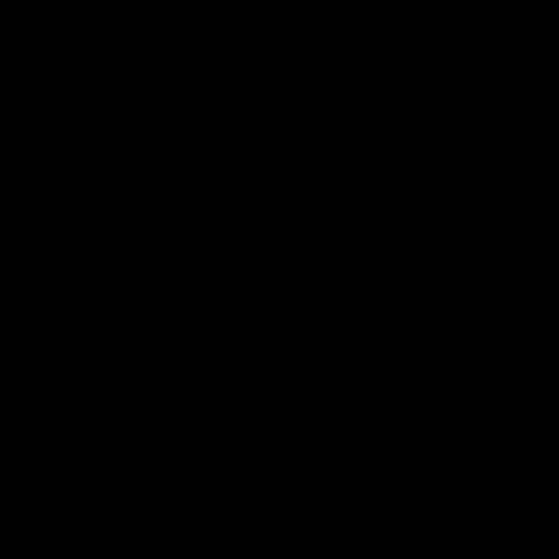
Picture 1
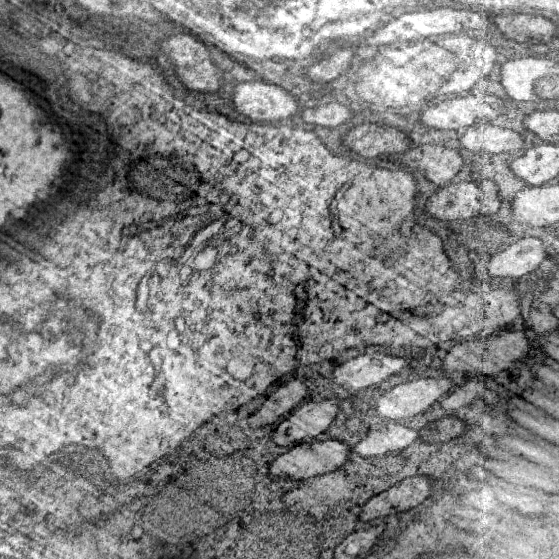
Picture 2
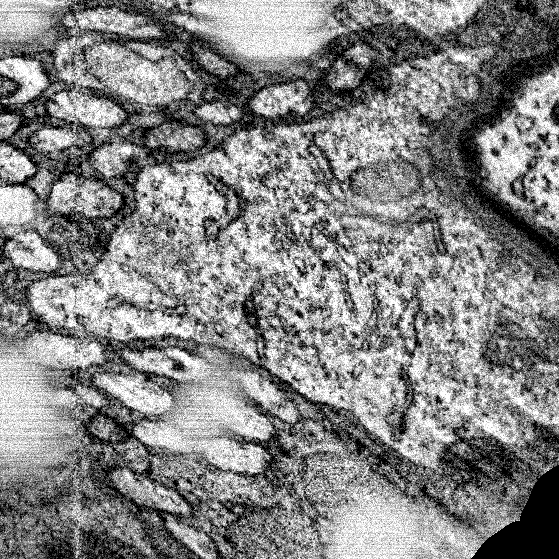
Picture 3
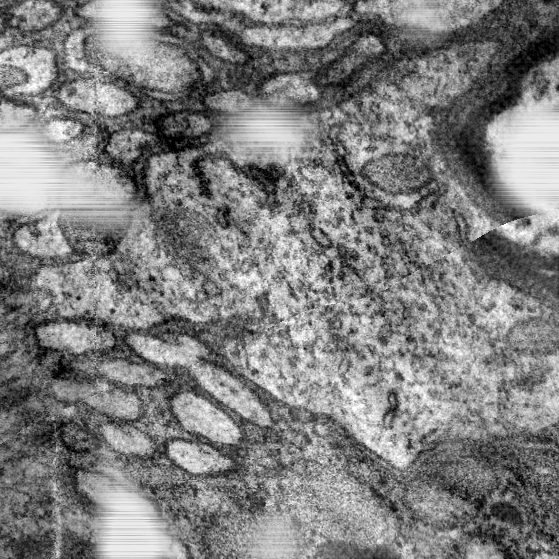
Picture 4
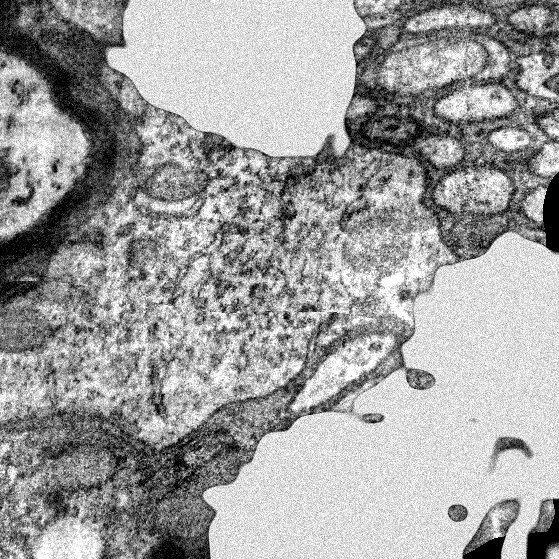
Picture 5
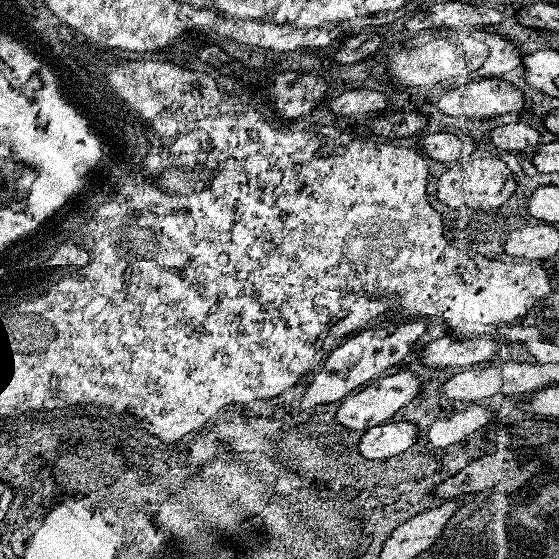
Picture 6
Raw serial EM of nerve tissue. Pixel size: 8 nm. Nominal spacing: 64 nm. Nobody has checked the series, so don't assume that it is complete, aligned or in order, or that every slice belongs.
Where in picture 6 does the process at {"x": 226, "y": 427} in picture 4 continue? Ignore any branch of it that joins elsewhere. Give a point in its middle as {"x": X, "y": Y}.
{"x": 382, "y": 400}

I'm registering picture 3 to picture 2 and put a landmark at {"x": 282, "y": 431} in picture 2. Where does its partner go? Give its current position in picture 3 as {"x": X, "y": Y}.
{"x": 276, "y": 431}

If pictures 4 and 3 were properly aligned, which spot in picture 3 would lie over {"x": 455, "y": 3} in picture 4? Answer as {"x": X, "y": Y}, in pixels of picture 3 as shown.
{"x": 435, "y": 12}

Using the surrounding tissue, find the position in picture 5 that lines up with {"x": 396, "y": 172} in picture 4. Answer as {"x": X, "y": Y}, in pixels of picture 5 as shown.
{"x": 166, "y": 180}

